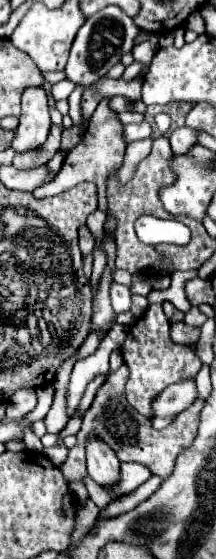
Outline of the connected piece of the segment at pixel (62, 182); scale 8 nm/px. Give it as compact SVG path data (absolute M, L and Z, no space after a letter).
M108 98L104 102L98 104L96 112L90 118L90 124L82 136L82 142L78 142L64 160L64 166L60 170L60 174L50 182L44 184L40 188L36 188L32 194L36 198L46 198L46 196L56 196L60 192L66 192L70 188L74 188L80 182L94 182L98 186L98 210L106 212L106 176L124 160L124 152L126 152L126 140L124 140L124 130L122 124L116 120L116 112L112 112L108 108Z

